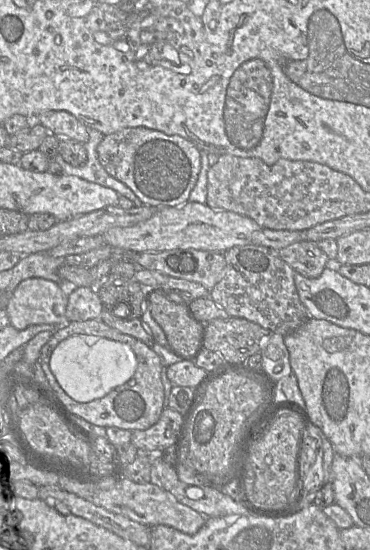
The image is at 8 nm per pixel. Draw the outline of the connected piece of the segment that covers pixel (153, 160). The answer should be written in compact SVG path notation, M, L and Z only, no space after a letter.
M129 127L104 135L97 154L110 176L129 187L145 206L156 208L181 206L188 202L201 170L200 150L192 141L146 127Z

